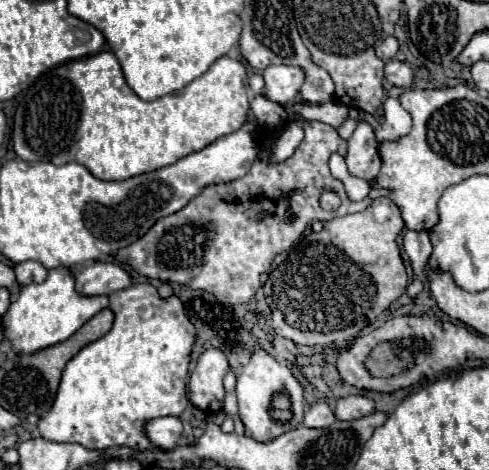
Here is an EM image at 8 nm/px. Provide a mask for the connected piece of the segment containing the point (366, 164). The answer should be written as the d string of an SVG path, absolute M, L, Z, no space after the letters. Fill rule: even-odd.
M361 122L353 136L347 140L347 154L345 162L351 176L359 178L375 178L379 174L379 152L373 128L367 122Z

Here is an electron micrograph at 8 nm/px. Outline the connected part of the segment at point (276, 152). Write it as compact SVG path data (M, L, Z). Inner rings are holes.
M297 118L287 120L287 124L283 126L281 134L275 140L271 160L273 162L285 162L295 152L295 148L299 146L301 140L303 140L303 122L297 122Z

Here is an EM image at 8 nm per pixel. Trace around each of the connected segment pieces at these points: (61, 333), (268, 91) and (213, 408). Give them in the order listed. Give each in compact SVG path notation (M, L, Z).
M55 268L49 270L49 276L41 284L29 284L21 288L21 294L15 302L11 302L5 312L5 320L1 322L3 338L11 344L15 354L35 354L47 346L65 342L75 330L79 330L89 318L109 306L107 296L79 296L75 292L75 280L71 270Z
M269 66L263 70L265 96L281 106L295 102L305 72L299 66Z
M209 348L205 350L189 378L189 390L191 390L191 404L203 412L219 412L223 408L225 388L223 378L229 372L227 358L221 350Z

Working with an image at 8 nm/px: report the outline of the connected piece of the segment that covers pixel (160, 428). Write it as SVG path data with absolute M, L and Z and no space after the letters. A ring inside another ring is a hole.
M175 416L153 418L145 424L145 434L151 440L151 444L163 450L173 450L181 438L181 432L183 432L181 420Z

